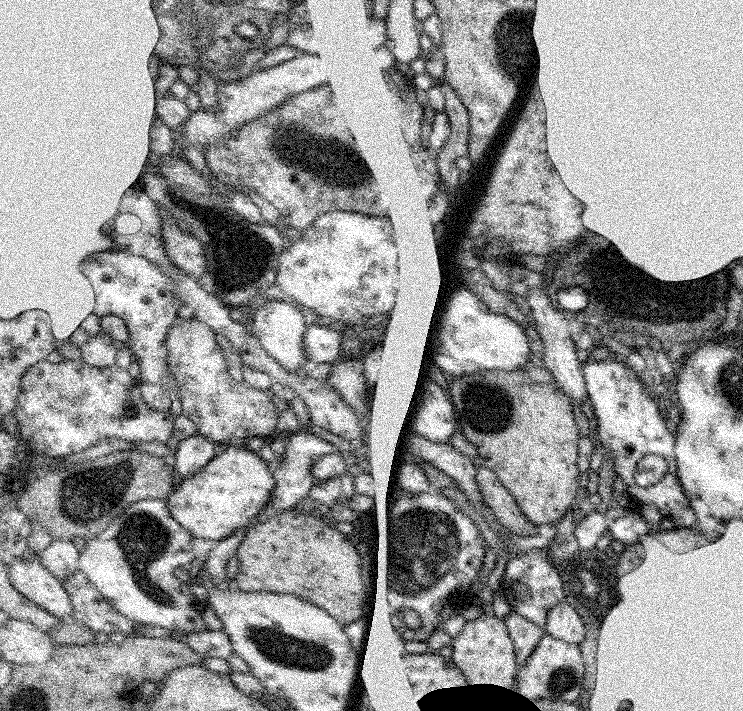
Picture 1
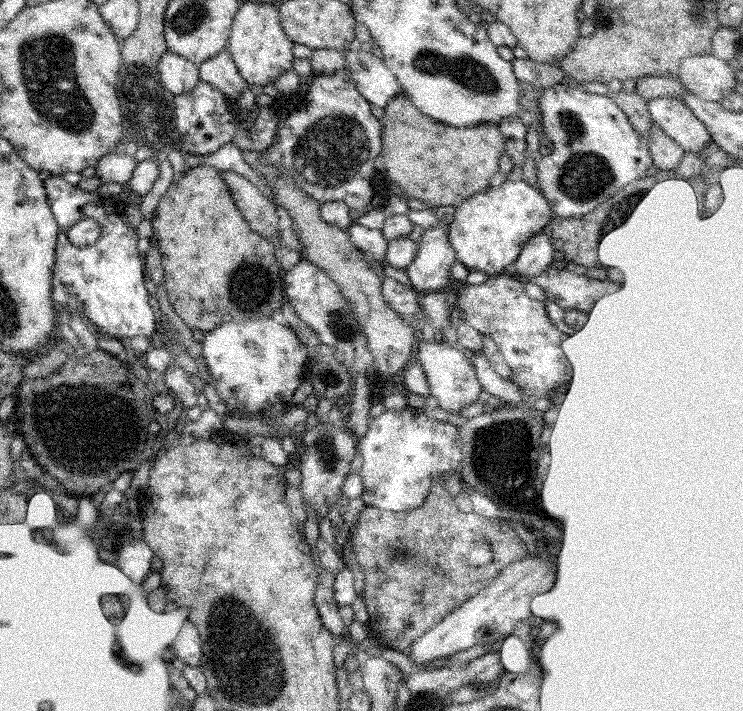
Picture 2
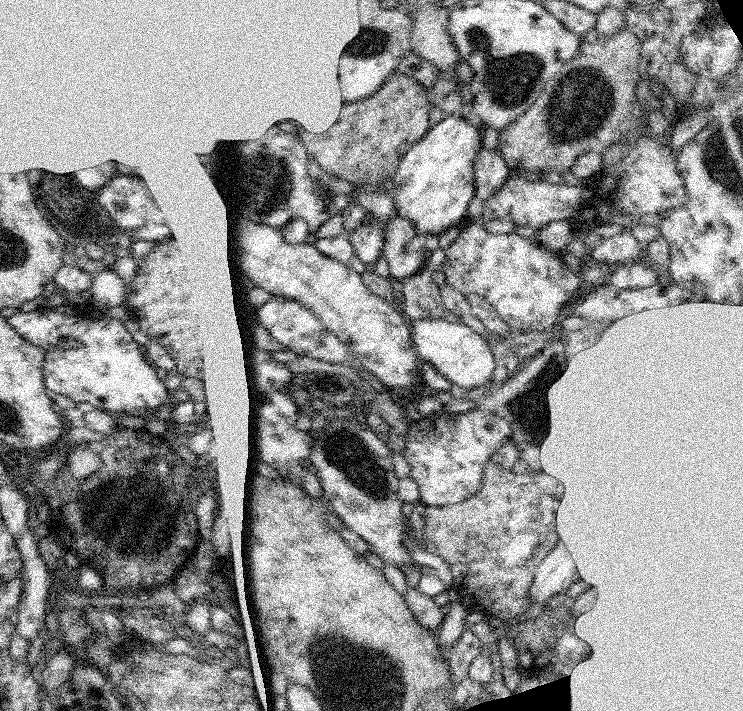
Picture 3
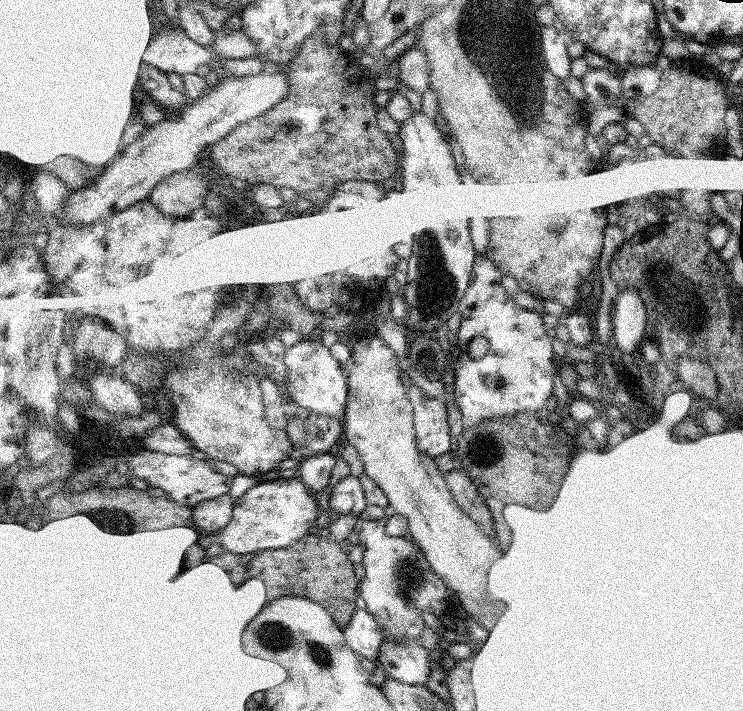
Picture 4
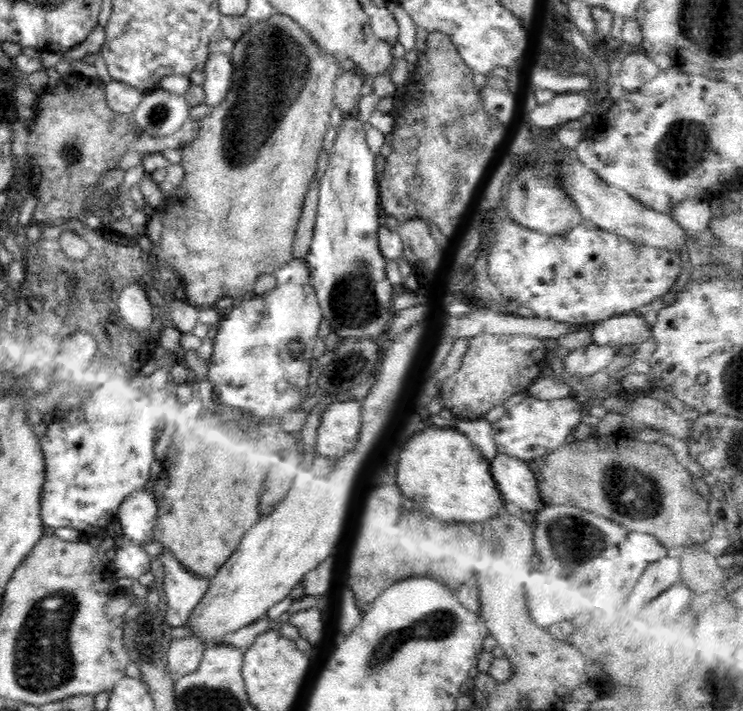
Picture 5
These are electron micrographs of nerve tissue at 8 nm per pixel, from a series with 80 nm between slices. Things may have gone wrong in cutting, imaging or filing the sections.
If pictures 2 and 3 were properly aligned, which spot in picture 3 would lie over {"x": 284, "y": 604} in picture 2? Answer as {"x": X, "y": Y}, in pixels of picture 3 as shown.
{"x": 379, "y": 623}

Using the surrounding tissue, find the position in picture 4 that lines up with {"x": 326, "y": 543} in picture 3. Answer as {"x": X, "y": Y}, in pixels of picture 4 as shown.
{"x": 481, "y": 178}

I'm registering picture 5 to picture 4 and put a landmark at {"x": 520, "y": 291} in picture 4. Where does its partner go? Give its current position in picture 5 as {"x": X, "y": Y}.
{"x": 257, "y": 289}

